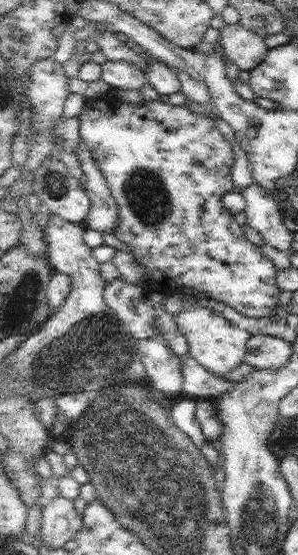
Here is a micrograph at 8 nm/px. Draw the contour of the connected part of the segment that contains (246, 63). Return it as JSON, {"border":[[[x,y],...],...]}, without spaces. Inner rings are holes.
{"border":[[[242,22],[222,29],[222,46],[241,70],[249,72],[255,71],[271,52],[265,37]]]}

